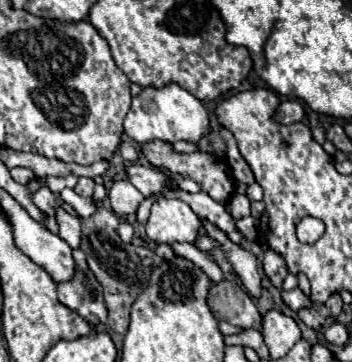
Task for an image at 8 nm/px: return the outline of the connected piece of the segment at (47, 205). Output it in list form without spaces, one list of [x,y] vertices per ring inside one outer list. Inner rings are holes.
[[[43,188],[43,190],[37,190],[37,192],[29,192],[29,196],[31,196],[33,204],[39,210],[43,210],[49,216],[53,216],[55,206],[57,206],[57,200],[55,200],[55,196],[53,196],[53,192],[49,188]]]

